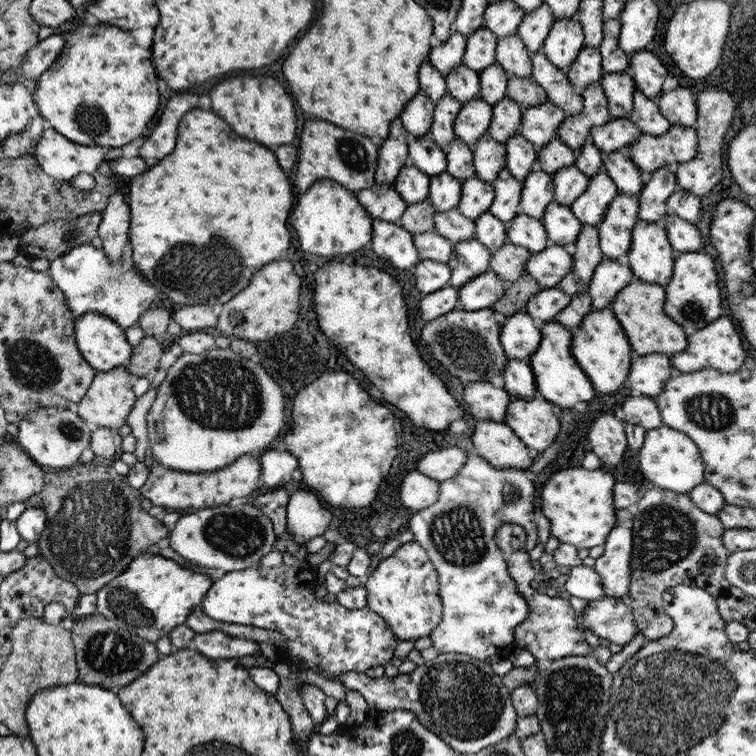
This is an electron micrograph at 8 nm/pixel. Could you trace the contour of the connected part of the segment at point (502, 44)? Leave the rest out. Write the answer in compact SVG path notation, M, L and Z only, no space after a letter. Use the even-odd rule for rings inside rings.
M516 34L496 40L494 62L509 76L531 79L530 52Z

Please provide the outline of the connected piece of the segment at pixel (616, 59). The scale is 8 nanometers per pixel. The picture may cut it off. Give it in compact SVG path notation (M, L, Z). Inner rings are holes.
M603 18L602 40L598 46L601 55L601 66L604 74L627 72L629 66L628 55L624 55L618 46L619 21Z

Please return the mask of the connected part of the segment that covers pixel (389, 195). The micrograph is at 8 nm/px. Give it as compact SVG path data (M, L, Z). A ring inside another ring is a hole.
M374 183L371 187L358 190L354 194L372 219L397 223L405 210L406 202L391 185Z

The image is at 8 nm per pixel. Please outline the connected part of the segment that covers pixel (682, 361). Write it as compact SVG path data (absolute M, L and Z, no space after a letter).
M715 318L705 328L691 332L687 335L687 348L683 348L683 352L677 352L677 354L670 356L671 366L679 373L713 368L713 370L731 374L741 368L741 364L746 358L747 352L743 350L741 336L729 318Z

